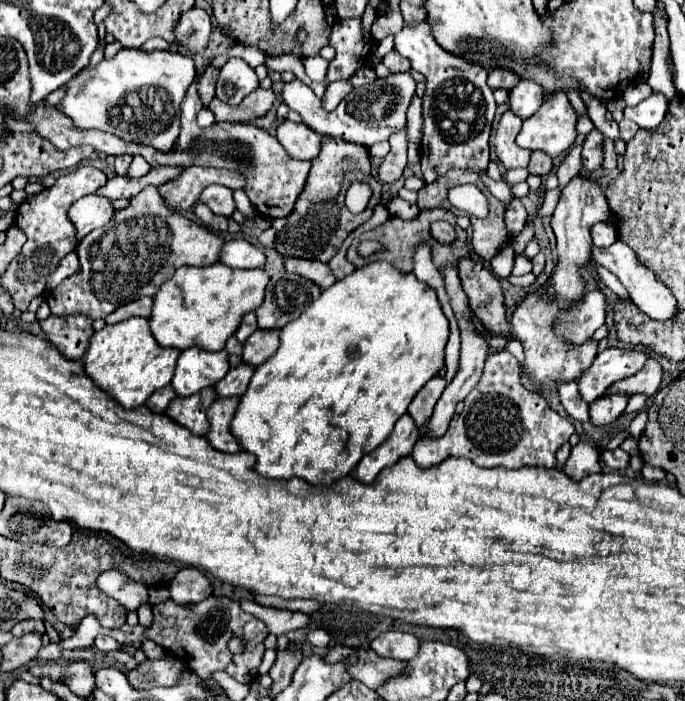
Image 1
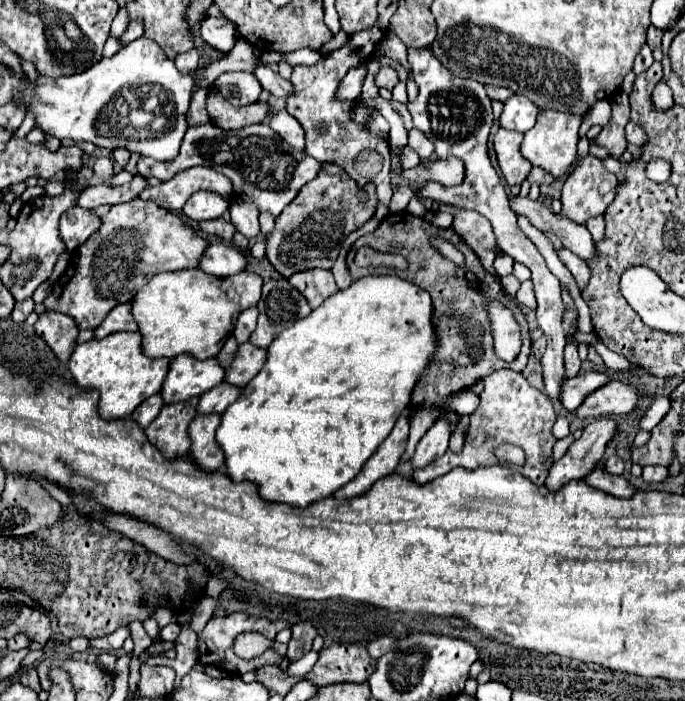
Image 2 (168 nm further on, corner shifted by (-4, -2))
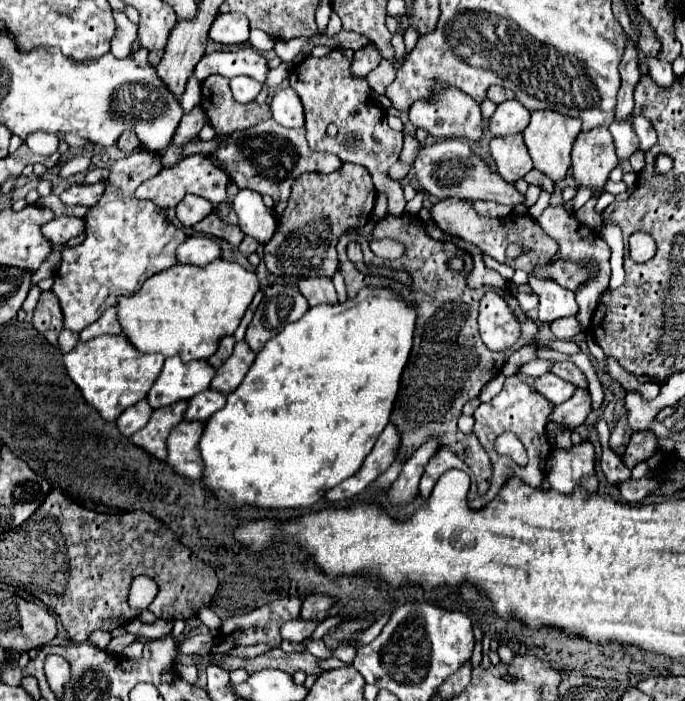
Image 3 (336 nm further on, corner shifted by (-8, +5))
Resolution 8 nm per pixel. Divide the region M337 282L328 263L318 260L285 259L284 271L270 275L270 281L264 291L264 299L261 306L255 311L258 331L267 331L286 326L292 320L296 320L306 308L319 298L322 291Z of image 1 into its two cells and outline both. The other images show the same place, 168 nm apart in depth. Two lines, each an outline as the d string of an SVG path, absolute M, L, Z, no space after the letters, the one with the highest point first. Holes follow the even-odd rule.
M285 259L285 269L287 272L310 280L322 291L337 282L337 278L332 274L328 263L322 263L318 260Z
M286 269L270 275L264 299L255 311L258 331L280 331L309 308L321 292L315 283Z

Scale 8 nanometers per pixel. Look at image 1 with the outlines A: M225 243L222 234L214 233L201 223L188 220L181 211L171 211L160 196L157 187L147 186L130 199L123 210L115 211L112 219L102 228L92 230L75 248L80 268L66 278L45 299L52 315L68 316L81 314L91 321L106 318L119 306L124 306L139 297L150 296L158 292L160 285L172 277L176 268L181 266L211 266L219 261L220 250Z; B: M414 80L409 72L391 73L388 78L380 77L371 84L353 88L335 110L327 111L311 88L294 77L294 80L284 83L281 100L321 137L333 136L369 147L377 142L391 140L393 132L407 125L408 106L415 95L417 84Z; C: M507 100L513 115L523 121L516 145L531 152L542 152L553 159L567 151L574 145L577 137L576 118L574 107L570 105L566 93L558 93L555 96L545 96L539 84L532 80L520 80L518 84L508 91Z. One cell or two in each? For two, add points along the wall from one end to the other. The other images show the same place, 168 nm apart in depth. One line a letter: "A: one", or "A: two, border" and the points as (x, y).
A: one
B: one
C: two, border (546, 96), (537, 110), (523, 121)

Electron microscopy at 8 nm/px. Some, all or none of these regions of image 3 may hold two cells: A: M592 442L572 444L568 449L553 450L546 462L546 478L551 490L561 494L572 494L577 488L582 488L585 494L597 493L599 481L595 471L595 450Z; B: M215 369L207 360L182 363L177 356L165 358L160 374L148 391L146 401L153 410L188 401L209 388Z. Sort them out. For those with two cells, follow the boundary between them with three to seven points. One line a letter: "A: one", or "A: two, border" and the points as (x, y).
A: one
B: one

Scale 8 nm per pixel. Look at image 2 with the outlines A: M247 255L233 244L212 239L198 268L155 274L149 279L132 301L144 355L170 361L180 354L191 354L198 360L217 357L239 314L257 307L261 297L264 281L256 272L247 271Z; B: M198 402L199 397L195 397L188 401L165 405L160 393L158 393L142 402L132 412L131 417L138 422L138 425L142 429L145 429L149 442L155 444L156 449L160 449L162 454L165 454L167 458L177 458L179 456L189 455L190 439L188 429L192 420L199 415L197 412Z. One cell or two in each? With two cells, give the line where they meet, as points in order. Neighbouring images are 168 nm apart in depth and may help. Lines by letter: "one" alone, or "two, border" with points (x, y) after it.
A: two, border (198, 268), (220, 277), (246, 271)
B: two, border (164, 404), (157, 415), (144, 428)

